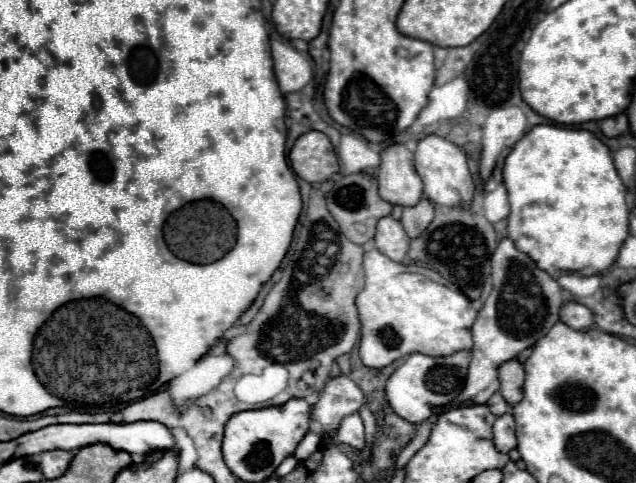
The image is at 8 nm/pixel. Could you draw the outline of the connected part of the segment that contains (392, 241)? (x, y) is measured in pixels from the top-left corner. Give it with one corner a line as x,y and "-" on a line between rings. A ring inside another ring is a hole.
384,216
382,220
378,220
374,244
388,258
392,258
396,262
402,262
408,254
410,238
406,236
400,220
394,220
392,216

